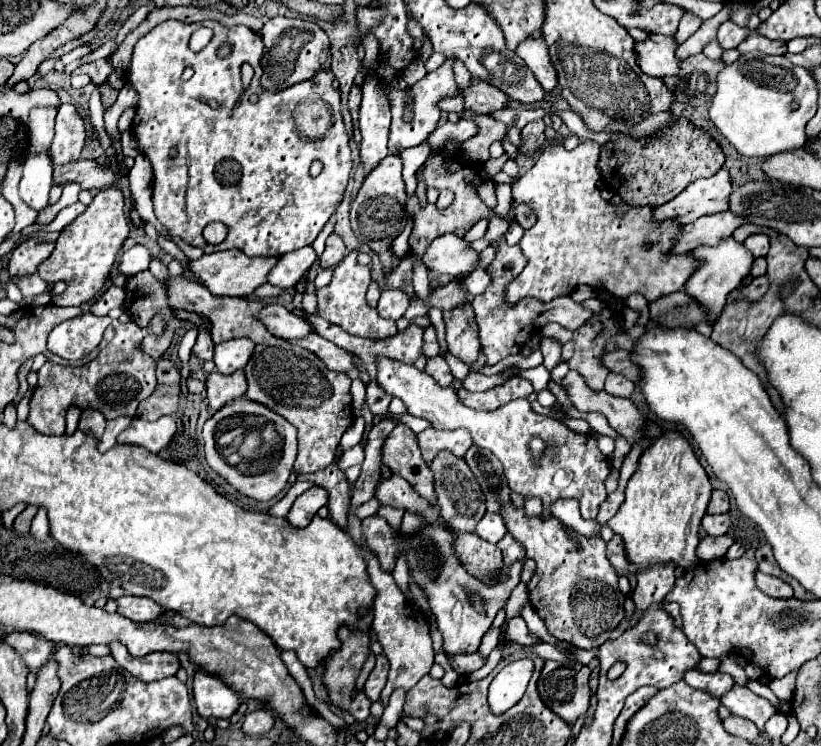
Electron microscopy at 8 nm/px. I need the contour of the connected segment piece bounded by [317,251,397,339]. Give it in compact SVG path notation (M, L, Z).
M357 251L349 253L349 255L335 267L331 285L317 291L319 315L321 315L323 319L327 319L329 323L339 325L341 329L345 329L347 333L357 335L357 337L367 337L367 339L387 339L387 337L393 337L393 335L397 333L395 321L379 317L377 309L371 309L371 307L367 305L367 301L365 301L365 293L367 293L369 283L371 283L369 267L357 263Z

